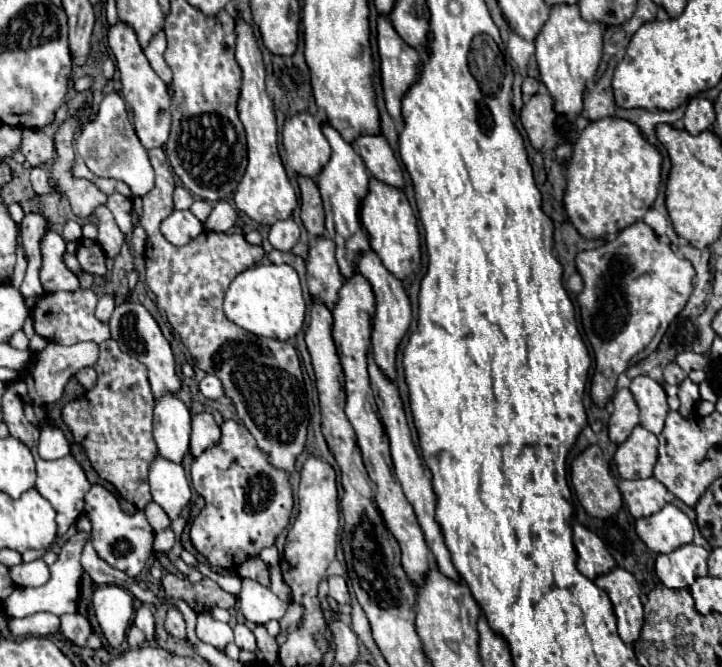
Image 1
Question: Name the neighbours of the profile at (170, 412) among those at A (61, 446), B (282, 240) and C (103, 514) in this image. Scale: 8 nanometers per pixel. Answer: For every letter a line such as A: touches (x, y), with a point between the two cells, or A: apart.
A: apart
B: apart
C: apart

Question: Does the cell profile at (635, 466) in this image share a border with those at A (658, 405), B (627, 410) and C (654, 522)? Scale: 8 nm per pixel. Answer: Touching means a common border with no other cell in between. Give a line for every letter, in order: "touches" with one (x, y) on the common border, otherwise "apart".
A: touches (648, 430)
B: touches (628, 436)
C: apart

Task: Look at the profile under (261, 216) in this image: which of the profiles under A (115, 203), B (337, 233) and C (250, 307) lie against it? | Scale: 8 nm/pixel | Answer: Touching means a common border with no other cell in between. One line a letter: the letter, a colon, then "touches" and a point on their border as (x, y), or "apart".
A: apart
B: apart
C: apart

